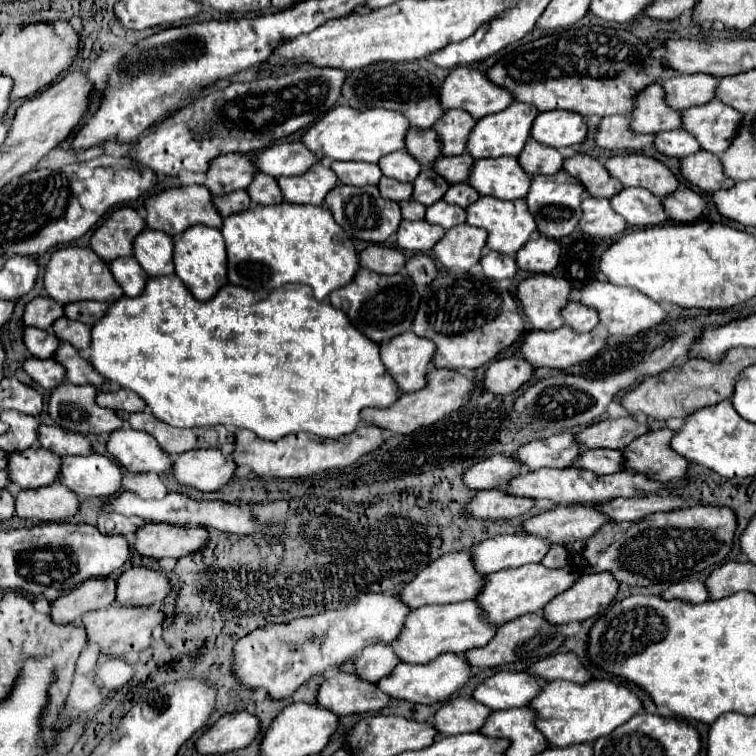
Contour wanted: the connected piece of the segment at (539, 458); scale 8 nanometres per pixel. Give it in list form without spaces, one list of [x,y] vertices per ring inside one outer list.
[[[560,433],[544,441],[530,441],[514,451],[514,457],[518,457],[528,471],[534,471],[540,467],[568,467],[580,457],[580,453],[582,447],[576,437],[572,433]]]

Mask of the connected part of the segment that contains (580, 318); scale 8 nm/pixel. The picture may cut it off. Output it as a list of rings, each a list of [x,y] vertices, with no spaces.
[[[568,303],[562,311],[560,311],[564,325],[572,327],[574,333],[586,333],[592,331],[598,325],[598,315],[594,313],[594,309],[586,309],[584,305],[578,303]]]

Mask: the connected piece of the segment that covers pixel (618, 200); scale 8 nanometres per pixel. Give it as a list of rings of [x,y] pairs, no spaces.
[[[628,187],[610,199],[612,209],[626,219],[628,225],[650,227],[666,221],[666,213],[658,197],[650,195],[648,189]]]

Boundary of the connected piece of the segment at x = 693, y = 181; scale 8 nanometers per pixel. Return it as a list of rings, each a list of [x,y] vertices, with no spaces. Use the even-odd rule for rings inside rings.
[[[698,151],[688,157],[682,157],[680,173],[690,185],[698,187],[704,193],[712,193],[712,191],[734,185],[734,181],[724,177],[722,163],[718,161],[718,157],[712,153],[706,153],[706,151]]]

